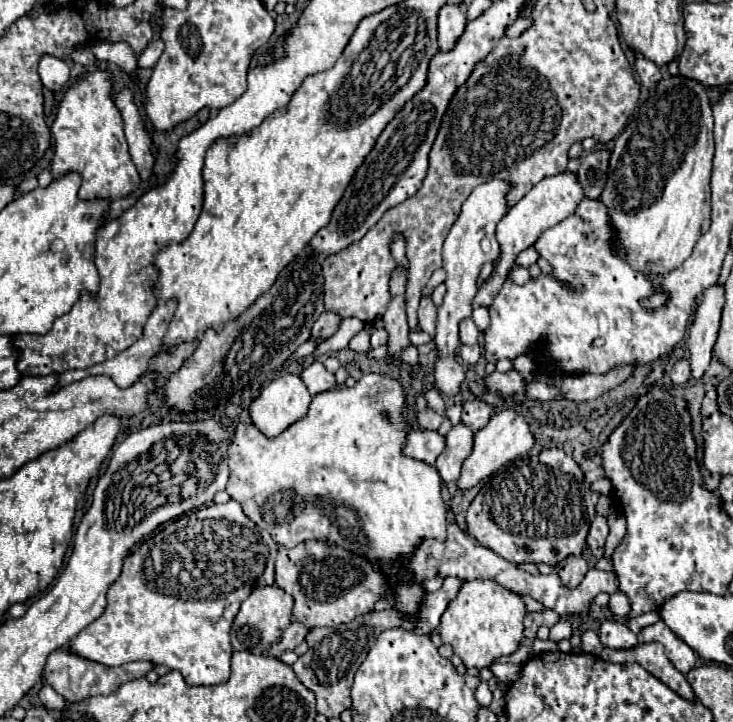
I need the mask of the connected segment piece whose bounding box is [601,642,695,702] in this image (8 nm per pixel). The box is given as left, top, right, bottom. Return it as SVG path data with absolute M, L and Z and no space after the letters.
M653 642L653 644L639 644L637 648L631 648L631 650L611 650L611 648L603 648L601 658L607 660L607 662L615 662L615 664L637 662L647 672L651 672L657 680L661 680L673 692L677 692L681 698L685 698L689 702L695 700L693 688L689 686L687 678L679 670L675 670L675 666L669 662L669 658L663 652L663 646L657 644L657 642Z

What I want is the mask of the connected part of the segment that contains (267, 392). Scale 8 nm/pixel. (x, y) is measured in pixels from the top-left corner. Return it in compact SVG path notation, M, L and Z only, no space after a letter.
M285 374L261 390L251 404L253 424L269 438L301 420L311 404L311 394L301 376Z

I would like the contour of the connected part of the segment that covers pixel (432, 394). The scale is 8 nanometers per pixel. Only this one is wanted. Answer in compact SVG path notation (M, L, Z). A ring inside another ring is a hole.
M435 388L427 390L423 396L425 396L425 400L427 400L427 404L429 404L431 408L435 408L439 414L443 414L443 410L445 410L445 404L443 404L443 398L441 398L441 394L439 394Z

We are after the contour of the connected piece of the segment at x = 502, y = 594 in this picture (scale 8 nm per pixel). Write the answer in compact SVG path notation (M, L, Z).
M471 580L463 584L457 598L447 606L437 630L467 668L485 668L501 656L511 656L521 646L525 616L527 608L519 594L501 588L493 580Z

